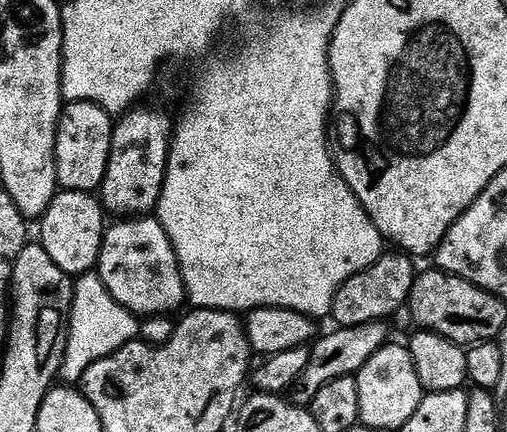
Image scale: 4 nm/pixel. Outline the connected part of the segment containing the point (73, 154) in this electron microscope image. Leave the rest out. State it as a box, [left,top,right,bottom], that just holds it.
[57,100,114,193]

